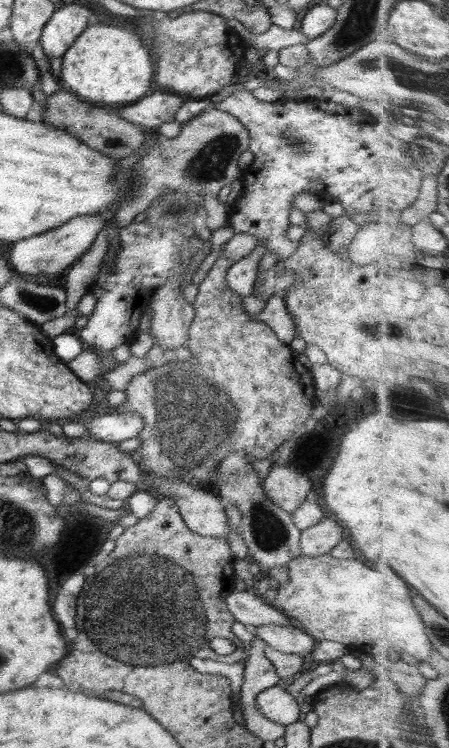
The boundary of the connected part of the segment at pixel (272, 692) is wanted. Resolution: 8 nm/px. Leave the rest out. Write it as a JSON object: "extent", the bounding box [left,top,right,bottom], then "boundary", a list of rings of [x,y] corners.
{"extent":[256,686,300,727],"boundary":[[[272,686],[256,695],[256,704],[260,712],[276,724],[286,727],[300,719],[300,699],[288,694],[286,688]]]}

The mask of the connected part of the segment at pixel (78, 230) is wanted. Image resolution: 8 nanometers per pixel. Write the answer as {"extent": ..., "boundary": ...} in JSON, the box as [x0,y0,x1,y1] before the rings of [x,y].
{"extent":[8,216,107,275],"boundary":[[[76,216],[62,226],[47,230],[38,236],[20,240],[8,252],[8,264],[19,275],[21,274],[58,274],[66,272],[96,240],[97,234],[104,228],[107,219],[102,216]]]}

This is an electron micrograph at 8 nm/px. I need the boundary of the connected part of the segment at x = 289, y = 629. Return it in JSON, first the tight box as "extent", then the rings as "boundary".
{"extent":[250,624,315,656],"boundary":[[[269,624],[250,628],[254,635],[260,637],[267,645],[286,654],[305,656],[312,652],[315,645],[315,640],[296,625]]]}

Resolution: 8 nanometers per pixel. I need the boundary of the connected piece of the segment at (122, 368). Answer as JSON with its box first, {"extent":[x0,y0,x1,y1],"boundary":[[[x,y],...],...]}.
{"extent":[103,344,166,391],"boundary":[[[154,344],[144,358],[131,356],[126,362],[114,365],[103,376],[103,379],[105,383],[110,385],[111,390],[124,391],[132,377],[138,373],[146,372],[148,368],[152,367],[153,362],[165,356],[165,351],[166,349],[162,346]]]}

